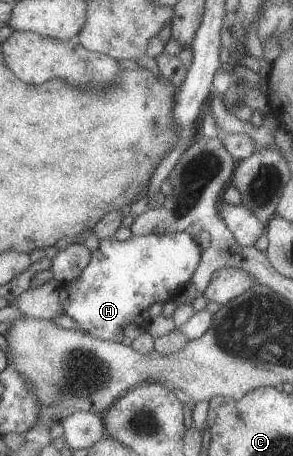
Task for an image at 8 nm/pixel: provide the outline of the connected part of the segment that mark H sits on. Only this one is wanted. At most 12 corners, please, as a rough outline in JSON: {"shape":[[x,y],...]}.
{"shape":[[184,232],[100,239],[62,285],[79,330],[119,343],[179,296],[200,247]]}

